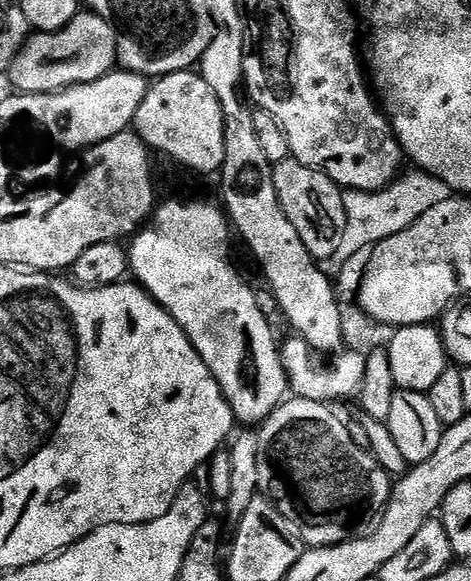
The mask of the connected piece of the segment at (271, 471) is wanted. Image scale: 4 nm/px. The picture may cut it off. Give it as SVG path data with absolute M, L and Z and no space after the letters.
M290 397L266 418L265 423L261 424L260 430L257 432L261 494L269 499L272 505L276 505L276 509L280 509L280 513L284 513L284 517L288 517L288 521L292 521L292 525L296 525L303 544L310 549L315 547L338 547L341 543L348 543L352 539L368 537L378 528L378 522L382 520L382 515L386 512L386 506L390 500L390 492L392 490L392 476L375 461L374 456L370 454L369 450L361 442L358 444L350 436L349 429L330 410L331 408L327 404L318 403L314 399Z

